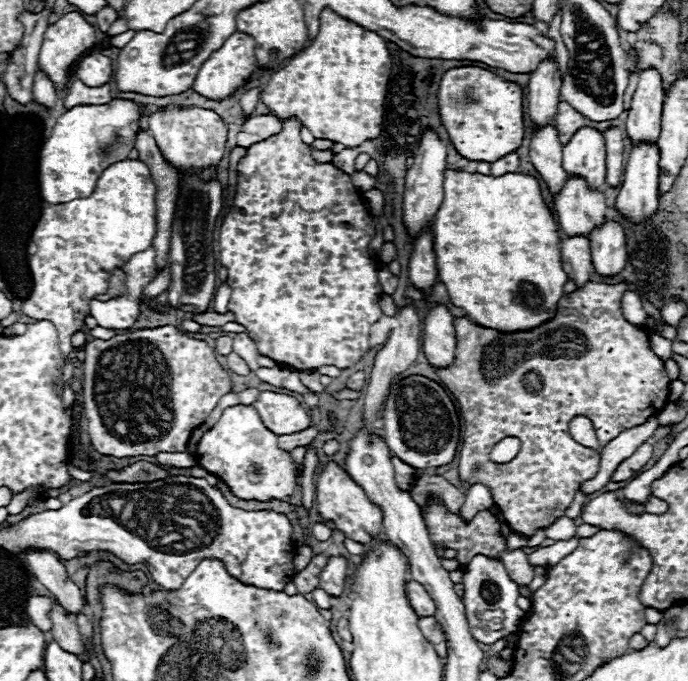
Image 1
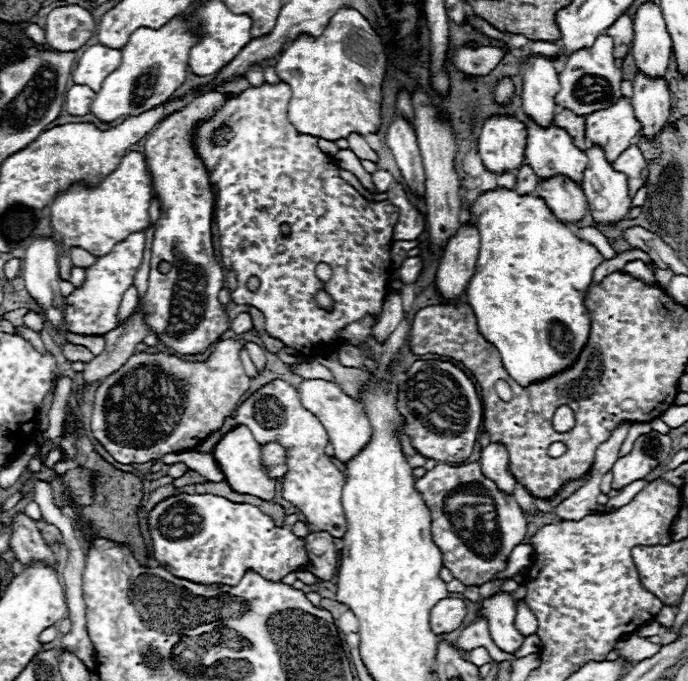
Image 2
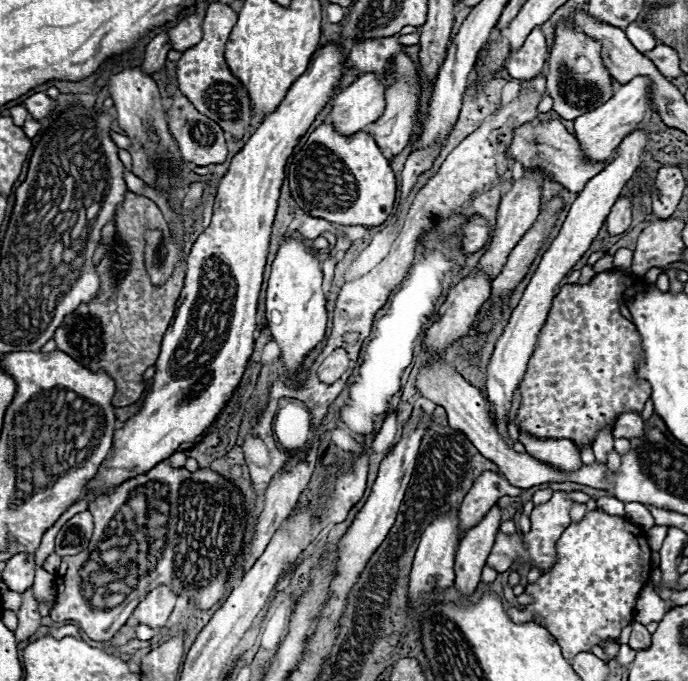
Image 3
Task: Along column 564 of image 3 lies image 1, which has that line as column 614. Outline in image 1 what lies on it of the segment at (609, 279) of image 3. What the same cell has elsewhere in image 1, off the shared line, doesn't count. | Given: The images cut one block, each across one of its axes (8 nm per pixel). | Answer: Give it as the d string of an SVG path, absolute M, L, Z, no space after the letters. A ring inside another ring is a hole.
M586 282L576 292L560 298L554 320L530 332L504 334L494 328L474 326L468 318L454 320L456 356L448 368L438 368L436 374L452 392L456 404L460 404L458 408L464 420L464 434L458 446L458 474L460 480L468 480L470 484L474 480L490 484L508 526L518 534L530 538L536 528L546 528L564 516L580 484L598 472L600 452L574 442L568 434L568 422L574 416L592 420L598 442L604 448L620 432L660 414L668 402L670 378L664 362L652 352L644 326L630 324L620 310L624 290L626 284ZM506 436L520 438L522 448L512 462L496 464L490 460L490 450Z

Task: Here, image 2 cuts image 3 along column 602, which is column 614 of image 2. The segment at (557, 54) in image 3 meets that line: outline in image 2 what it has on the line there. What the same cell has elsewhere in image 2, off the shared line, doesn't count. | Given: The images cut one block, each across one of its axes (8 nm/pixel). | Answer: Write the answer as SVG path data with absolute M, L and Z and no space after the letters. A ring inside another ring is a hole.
M598 36L598 40L590 48L582 48L570 54L564 68L558 74L558 80L560 92L554 100L558 106L570 108L570 112L574 112L576 116L586 116L594 110L602 110L610 104L616 104L618 98L622 98L622 70L614 62L614 42L610 40L610 36Z

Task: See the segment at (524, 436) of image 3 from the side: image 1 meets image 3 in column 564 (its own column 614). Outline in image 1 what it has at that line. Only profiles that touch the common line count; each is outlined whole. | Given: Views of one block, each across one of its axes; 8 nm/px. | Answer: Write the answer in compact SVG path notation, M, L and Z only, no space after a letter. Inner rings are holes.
M652 416L650 420L646 420L646 424L628 428L626 432L618 434L604 450L602 450L602 460L600 460L600 470L598 474L590 480L590 494L598 492L600 488L604 488L612 474L614 468L618 468L618 464L622 460L626 460L626 456L634 454L634 448L638 448L638 444L644 444L658 428L658 420L656 416Z

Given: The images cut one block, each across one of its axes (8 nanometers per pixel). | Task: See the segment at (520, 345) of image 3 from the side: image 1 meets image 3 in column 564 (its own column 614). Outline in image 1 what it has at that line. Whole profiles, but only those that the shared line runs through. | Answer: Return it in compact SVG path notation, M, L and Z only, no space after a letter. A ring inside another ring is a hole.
M604 220L600 228L590 232L590 248L594 270L604 278L614 278L628 256L624 226L616 220Z

